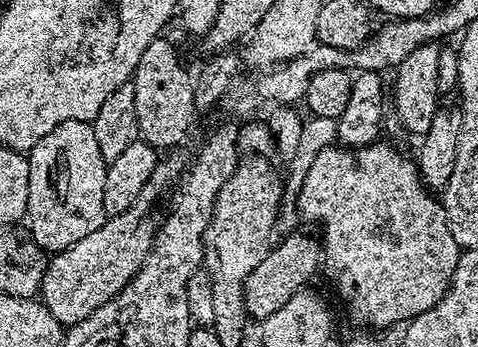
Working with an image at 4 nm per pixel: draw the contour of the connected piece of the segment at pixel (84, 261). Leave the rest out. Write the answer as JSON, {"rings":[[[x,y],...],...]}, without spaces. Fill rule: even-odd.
{"rings":[[[157,160],[154,175],[146,179],[146,187],[142,187],[142,192],[138,195],[138,199],[134,199],[134,204],[130,208],[122,211],[122,215],[105,219],[102,227],[86,235],[86,239],[78,239],[78,243],[66,247],[61,253],[54,253],[48,257],[48,266],[42,275],[38,297],[50,311],[50,315],[58,319],[60,325],[71,327],[82,323],[82,319],[86,319],[88,315],[94,315],[94,311],[98,311],[98,307],[102,307],[104,303],[110,303],[110,299],[114,299],[114,295],[121,293],[134,279],[134,275],[138,275],[138,271],[150,255],[152,246],[157,240],[158,221],[152,218],[152,212],[155,211],[156,204],[167,195],[168,188],[172,184],[172,188],[177,184],[181,173],[182,165],[180,169],[178,162]]]}

